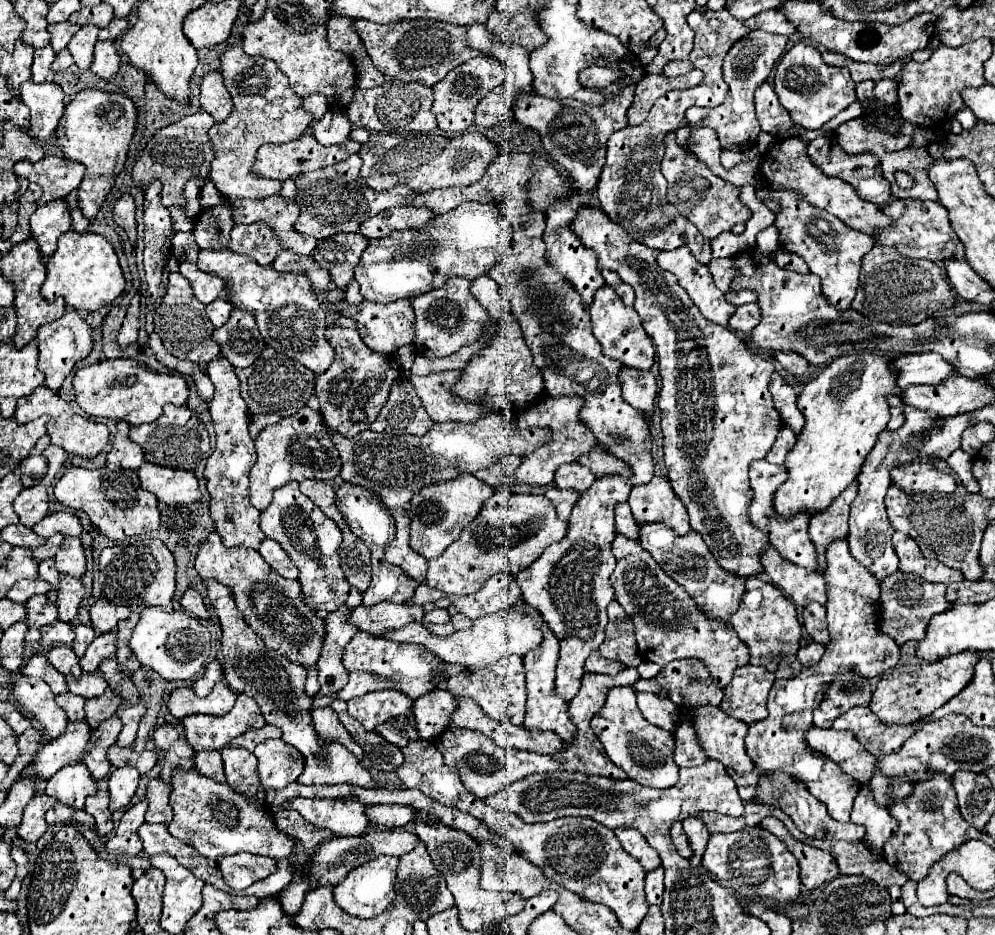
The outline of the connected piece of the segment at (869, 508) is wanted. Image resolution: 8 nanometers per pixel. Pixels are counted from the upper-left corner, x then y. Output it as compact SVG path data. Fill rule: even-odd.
M906 406L906 422L902 428L898 430L884 430L880 432L876 446L872 448L872 452L868 454L862 472L858 474L858 496L852 502L852 510L850 510L850 532L848 532L848 544L850 544L850 552L852 556L876 578L876 580L884 580L890 574L894 574L898 570L898 558L896 552L892 548L890 536L892 536L892 526L888 522L886 516L886 506L884 506L884 496L886 490L890 486L888 480L888 470L892 466L900 466L900 462L908 462L908 458L912 458L912 454L908 454L908 450L900 450L900 446L904 446L904 442L908 442L908 438L912 438L914 432L924 432L928 430L928 426L936 426L938 416L936 414L924 414L924 410L916 410L912 406Z

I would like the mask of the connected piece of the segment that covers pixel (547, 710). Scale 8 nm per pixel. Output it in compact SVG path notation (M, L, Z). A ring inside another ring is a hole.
M518 600L520 604L512 606L512 610L520 610L522 614L530 616L538 626L540 630L544 632L544 638L542 638L542 644L528 652L524 656L524 672L526 672L526 692L528 692L528 700L526 700L526 718L524 718L524 726L528 728L534 728L534 730L552 730L556 734L560 734L562 740L572 740L572 734L574 734L574 726L572 726L572 720L568 718L568 704L560 698L556 698L556 694L552 694L552 684L554 684L554 670L556 670L556 664L558 664L558 652L560 652L560 644L558 644L558 638L552 634L550 626L542 620L542 616L538 614L536 608L524 604L524 600Z

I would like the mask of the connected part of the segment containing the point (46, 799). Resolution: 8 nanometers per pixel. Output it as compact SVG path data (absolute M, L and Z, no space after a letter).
M36 794L32 798L32 802L24 808L24 818L22 824L18 826L18 836L28 840L28 842L36 842L48 828L44 814L48 808L52 808L58 800L48 796L48 794Z

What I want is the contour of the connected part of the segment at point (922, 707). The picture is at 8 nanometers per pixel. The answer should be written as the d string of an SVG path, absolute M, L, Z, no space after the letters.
M966 650L956 656L944 658L942 662L934 662L934 664L896 666L888 670L888 674L882 674L874 690L870 710L884 724L900 724L900 726L914 724L920 716L932 714L936 708L944 706L948 698L956 696L968 684L968 678L972 678L972 662L976 658L979 658L977 651Z

